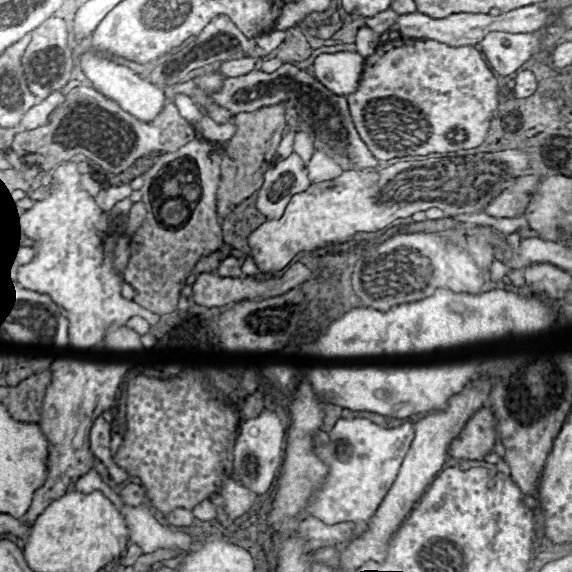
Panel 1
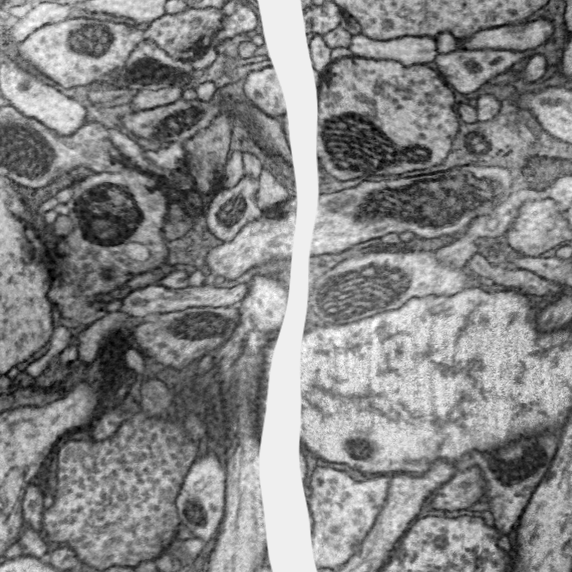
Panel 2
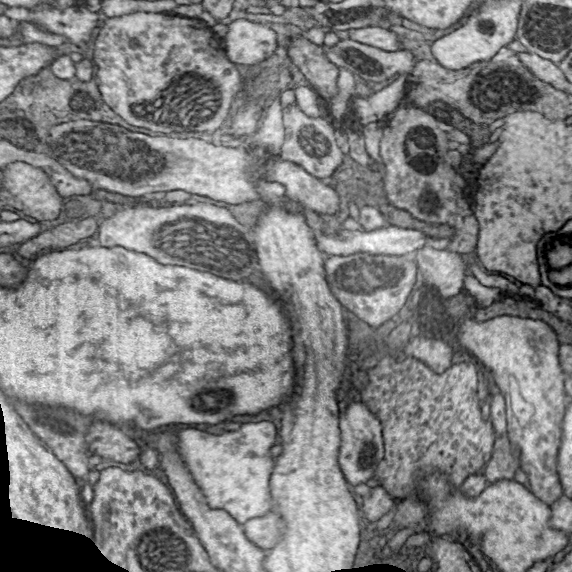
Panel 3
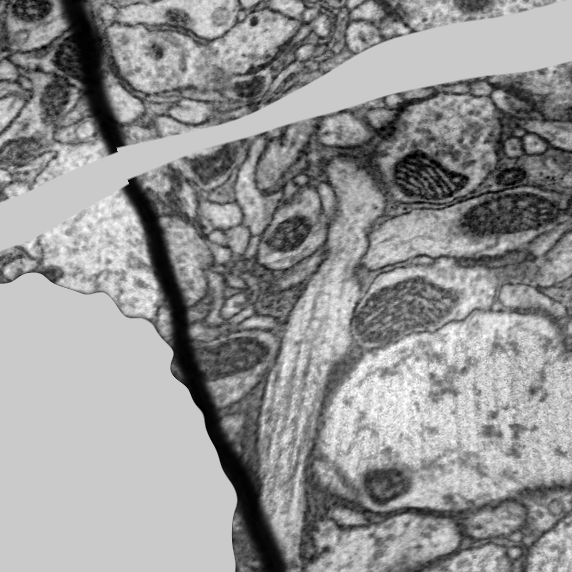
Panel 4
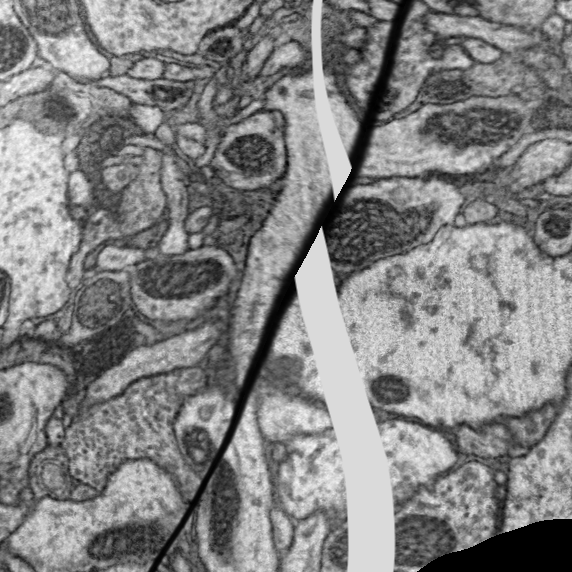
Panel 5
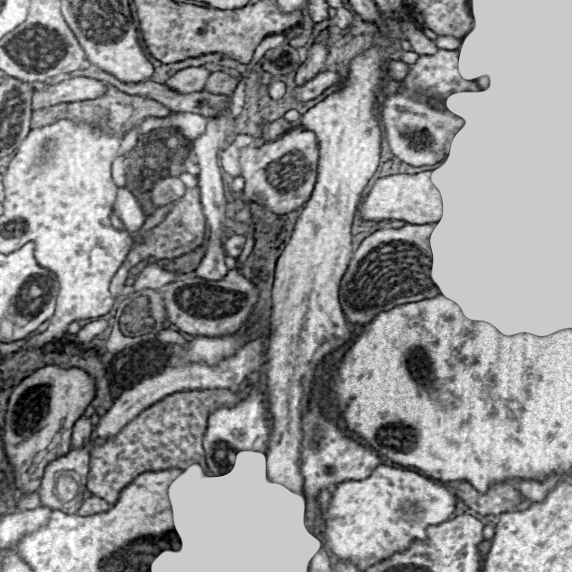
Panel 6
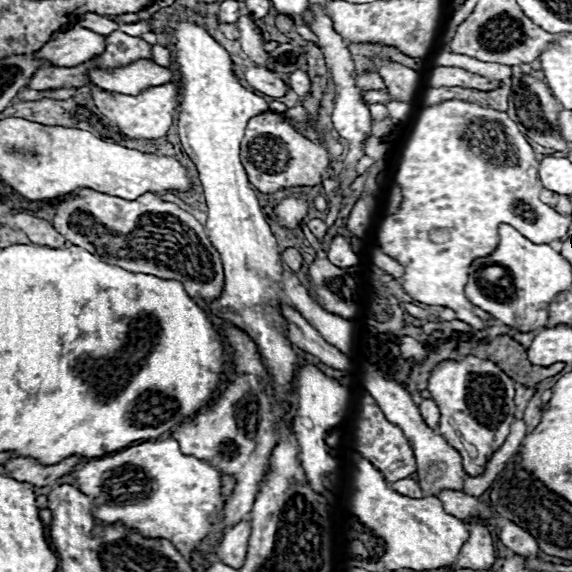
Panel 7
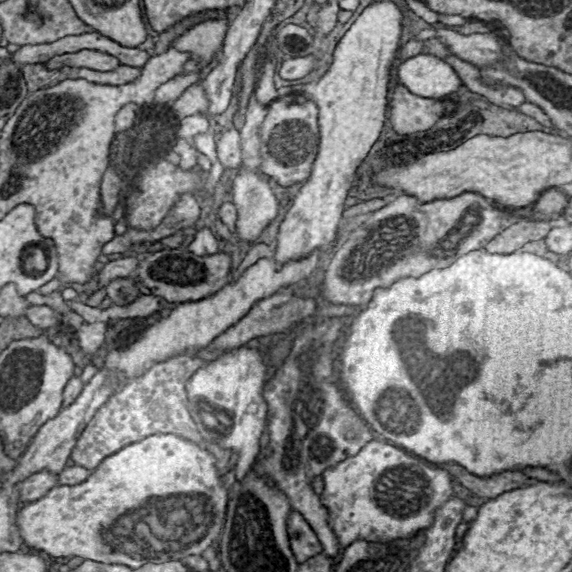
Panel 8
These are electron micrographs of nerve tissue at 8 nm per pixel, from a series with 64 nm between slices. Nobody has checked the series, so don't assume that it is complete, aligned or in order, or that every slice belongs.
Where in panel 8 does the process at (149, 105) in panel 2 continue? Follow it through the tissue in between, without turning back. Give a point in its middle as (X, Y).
(51, 155)

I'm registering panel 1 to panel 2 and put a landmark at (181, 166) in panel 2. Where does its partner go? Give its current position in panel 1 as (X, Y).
(236, 138)

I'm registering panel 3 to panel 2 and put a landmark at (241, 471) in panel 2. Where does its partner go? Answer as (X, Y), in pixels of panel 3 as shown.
(320, 428)

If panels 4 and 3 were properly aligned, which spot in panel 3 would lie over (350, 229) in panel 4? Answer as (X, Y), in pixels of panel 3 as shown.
(257, 149)

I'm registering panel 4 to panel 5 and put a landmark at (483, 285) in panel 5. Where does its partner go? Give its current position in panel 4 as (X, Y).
(510, 370)

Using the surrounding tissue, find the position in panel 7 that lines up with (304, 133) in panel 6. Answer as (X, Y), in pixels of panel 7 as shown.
(261, 121)

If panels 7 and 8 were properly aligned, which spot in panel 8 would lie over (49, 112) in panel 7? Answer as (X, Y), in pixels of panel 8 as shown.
(507, 123)

